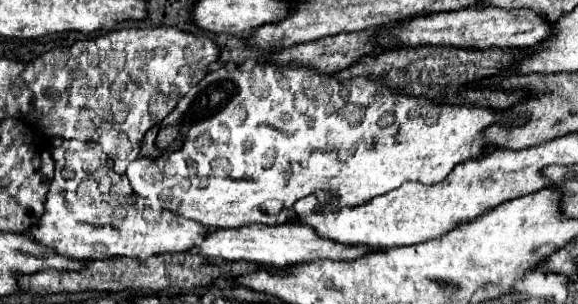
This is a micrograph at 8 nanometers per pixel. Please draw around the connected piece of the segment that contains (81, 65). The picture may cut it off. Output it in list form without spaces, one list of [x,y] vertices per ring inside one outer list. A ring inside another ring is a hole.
[[[160,25],[160,27],[146,27],[146,29],[120,29],[120,31],[108,33],[108,39],[110,39],[108,49],[100,49],[96,45],[96,39],[86,39],[86,41],[76,41],[72,47],[48,51],[42,57],[38,57],[32,63],[28,63],[22,77],[24,77],[24,83],[34,91],[34,109],[42,115],[40,117],[40,123],[46,129],[46,135],[50,135],[50,137],[62,137],[62,139],[94,141],[94,143],[102,145],[104,153],[112,161],[126,161],[126,167],[128,167],[128,163],[134,159],[134,157],[128,157],[130,151],[132,149],[138,149],[140,147],[140,141],[146,135],[146,131],[152,129],[154,125],[158,125],[176,107],[178,99],[182,99],[182,95],[186,95],[186,91],[190,91],[190,87],[198,85],[202,81],[202,77],[206,77],[208,65],[214,63],[214,61],[218,61],[222,47],[216,41],[212,41],[210,37],[206,37],[206,35],[194,35],[194,33],[186,33],[186,31],[180,31],[176,27],[164,27],[164,25]]]

